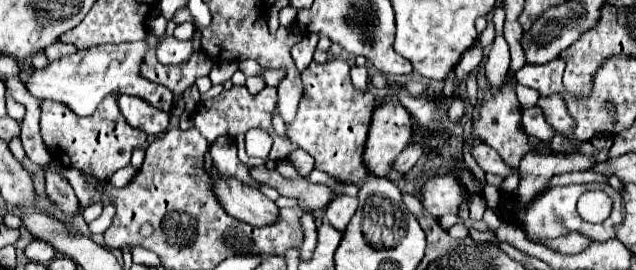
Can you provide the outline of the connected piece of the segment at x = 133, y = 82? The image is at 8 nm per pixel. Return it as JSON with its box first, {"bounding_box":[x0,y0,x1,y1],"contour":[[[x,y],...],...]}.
{"bounding_box":[27,40,173,116],"contour":[[[147,40],[139,42],[125,42],[117,46],[93,46],[87,50],[79,50],[73,56],[65,56],[59,62],[51,62],[45,70],[35,70],[27,80],[27,90],[37,96],[39,100],[57,100],[65,106],[71,106],[71,110],[79,116],[91,116],[99,102],[107,98],[107,94],[133,94],[141,96],[153,106],[169,112],[173,108],[173,92],[167,86],[155,84],[141,76],[141,64],[149,50]]]}

